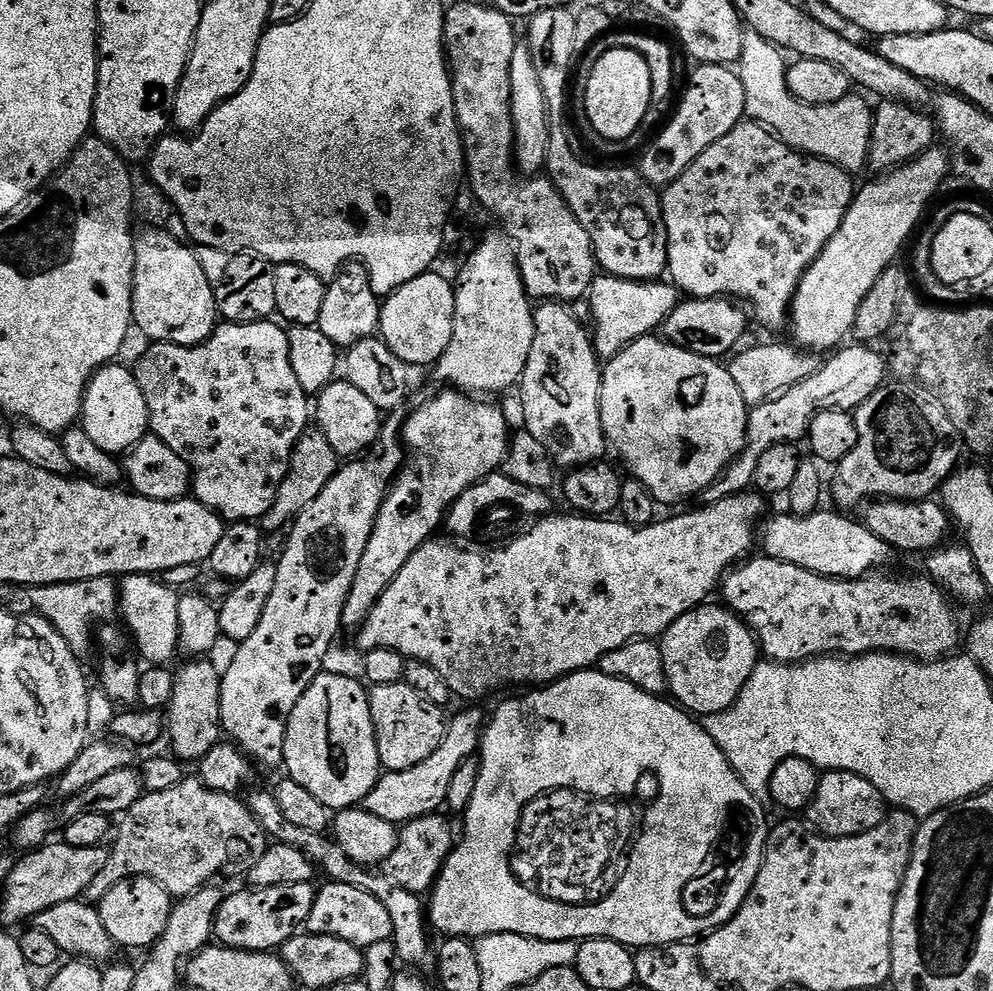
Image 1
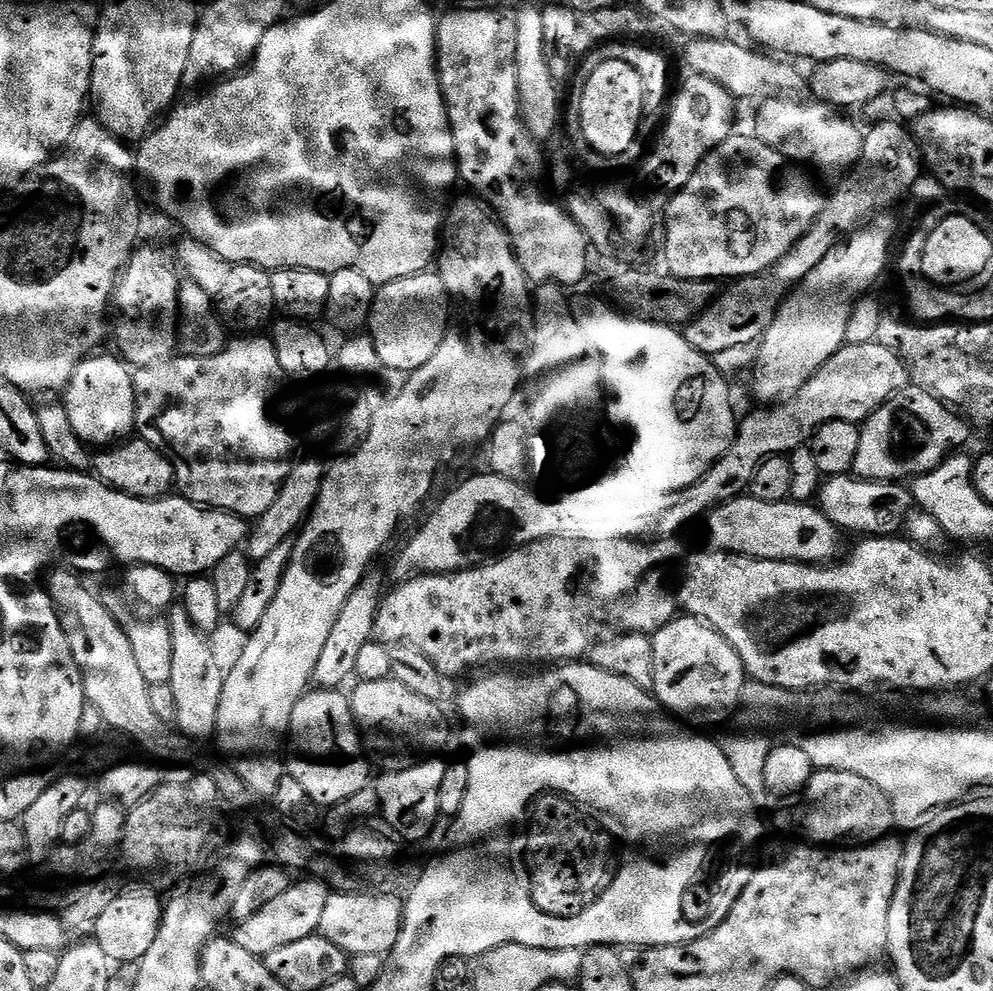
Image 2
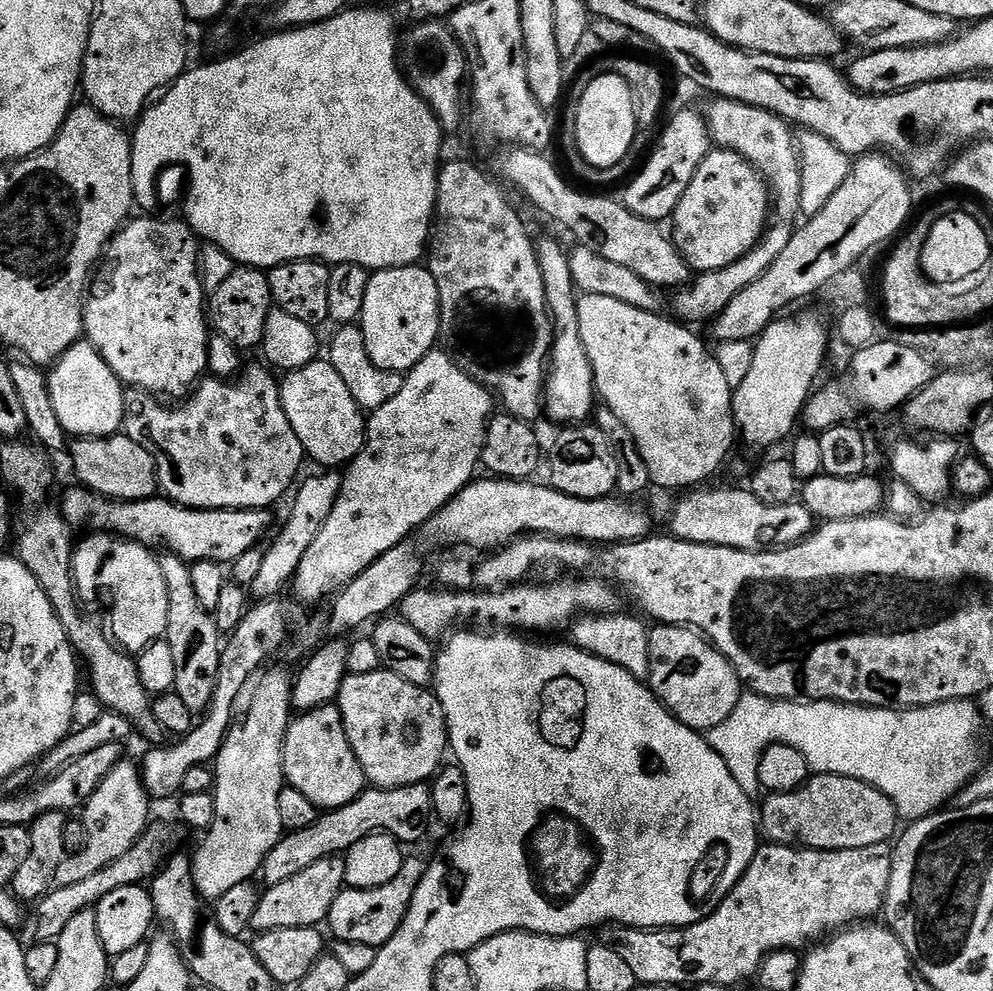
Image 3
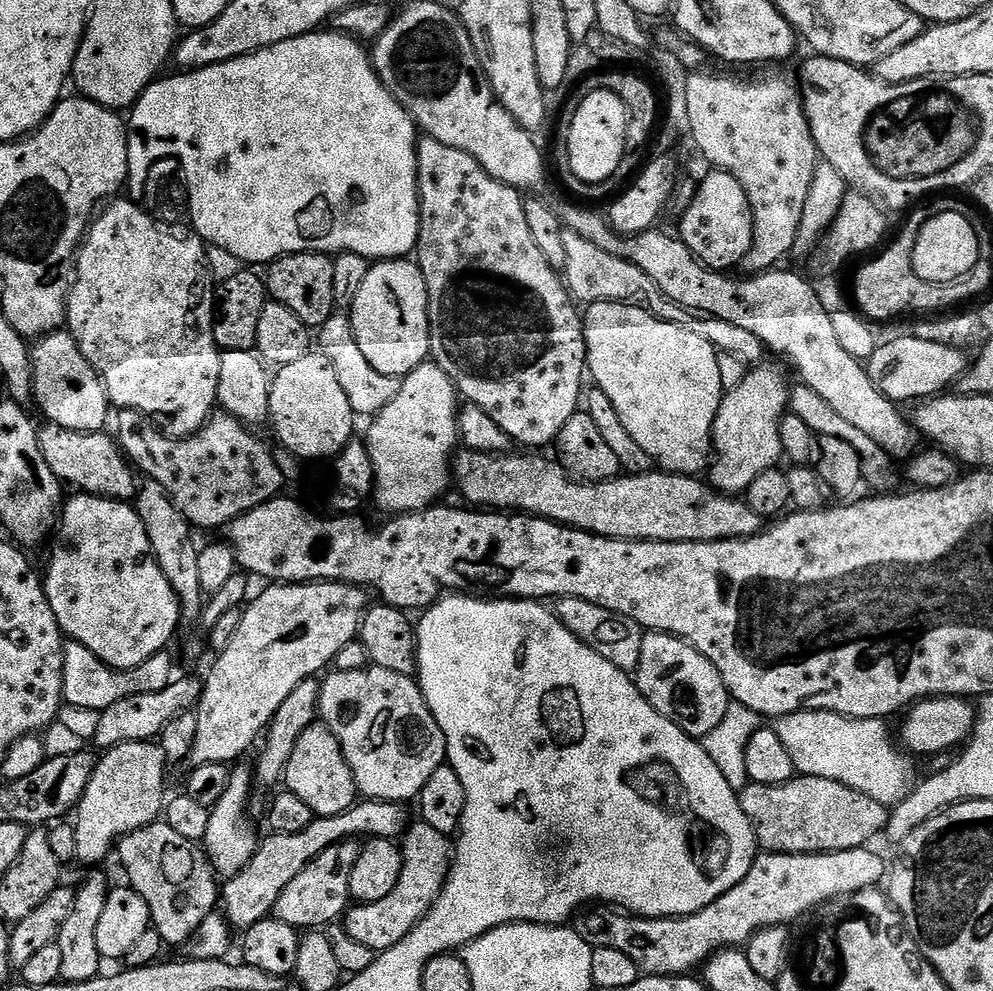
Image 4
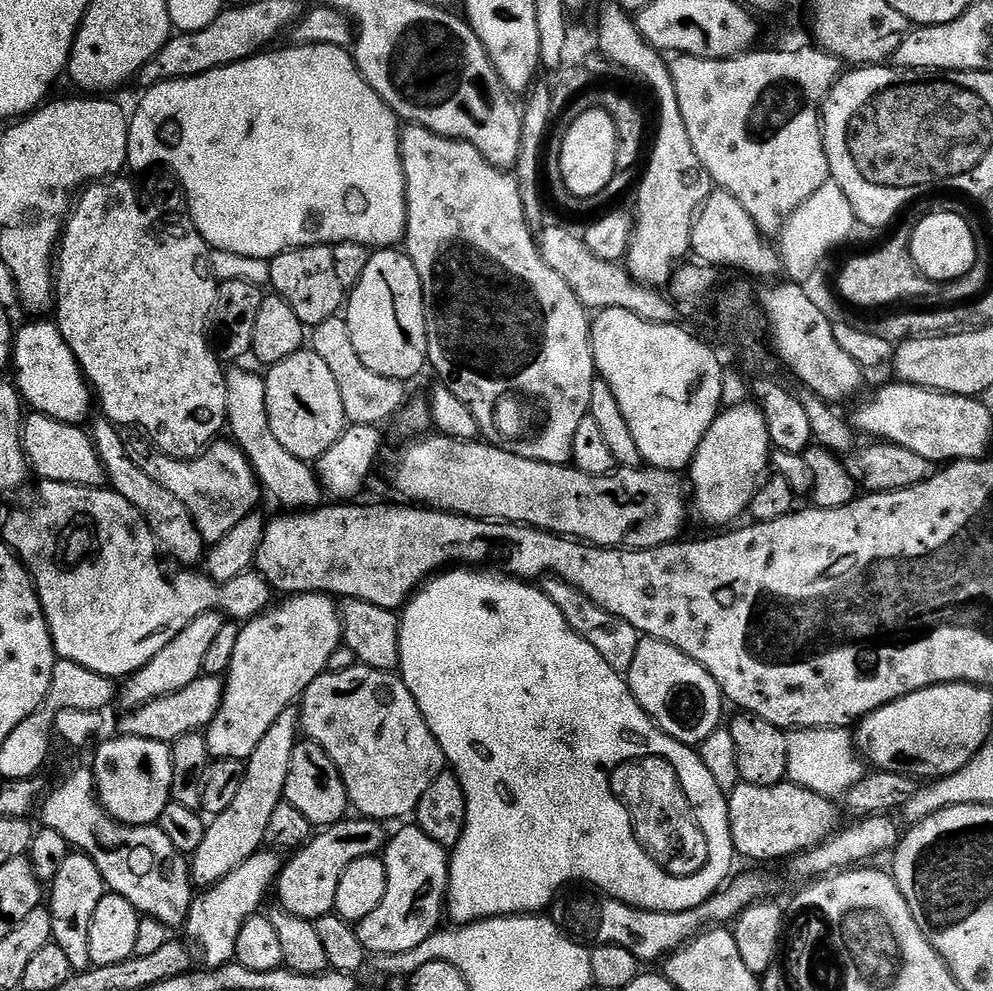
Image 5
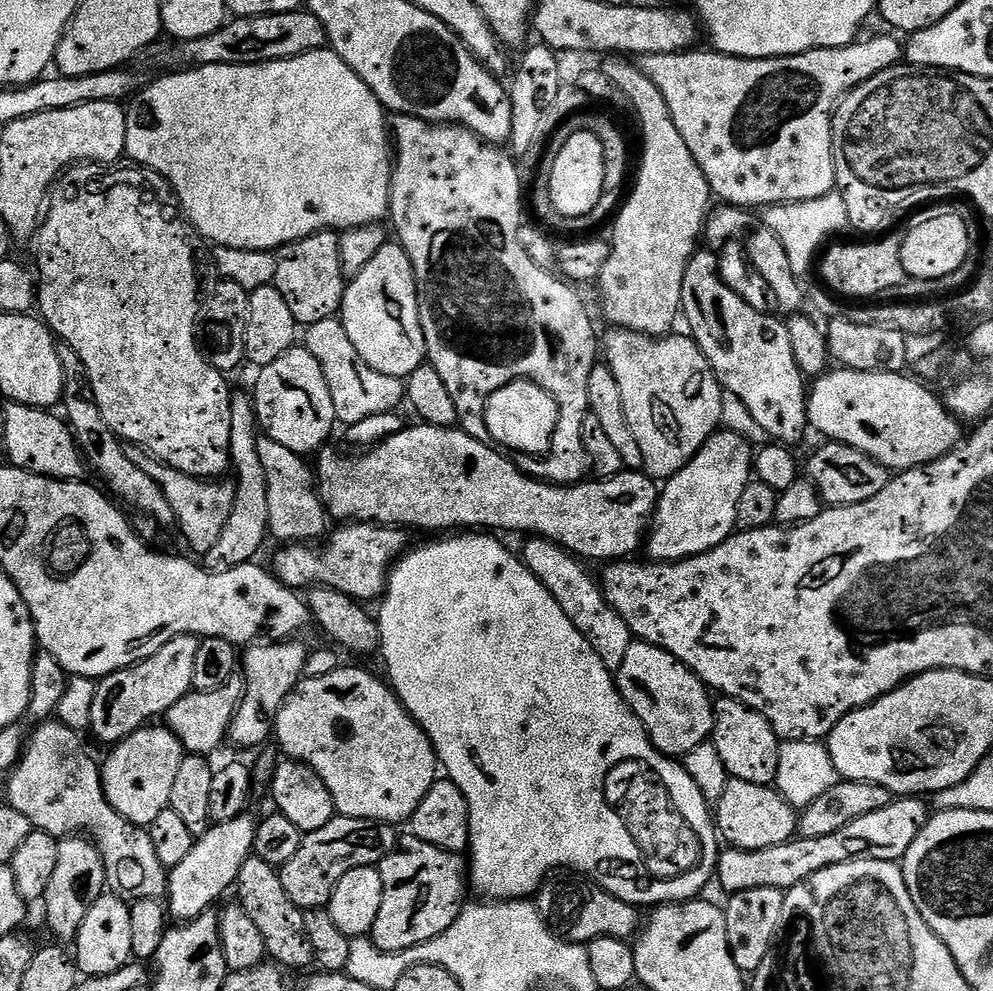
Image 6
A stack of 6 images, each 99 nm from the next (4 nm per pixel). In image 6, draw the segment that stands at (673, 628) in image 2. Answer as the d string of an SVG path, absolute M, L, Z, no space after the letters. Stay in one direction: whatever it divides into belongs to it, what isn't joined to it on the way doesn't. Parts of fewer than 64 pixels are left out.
M634 642L630 650L626 650L626 658L622 658L622 666L615 672L614 679L620 689L620 696L630 706L633 714L644 723L652 744L663 756L683 758L690 754L690 750L694 750L711 737L716 717L713 697L708 697L709 689L685 664L678 662L678 658L671 656L666 650L653 644Z

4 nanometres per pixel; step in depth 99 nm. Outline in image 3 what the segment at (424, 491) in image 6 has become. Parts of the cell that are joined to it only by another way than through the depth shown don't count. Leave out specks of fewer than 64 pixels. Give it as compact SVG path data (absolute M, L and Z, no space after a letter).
M704 486L699 490L688 490L683 493L684 496L672 508L672 528L671 535L678 540L685 540L691 544L709 544L710 546L718 546L719 548L733 548L734 550L742 550L743 552L770 552L777 548L789 548L792 544L802 542L814 531L814 517L810 514L810 510L806 510L806 506L799 502L791 504L783 504L782 506L770 506L766 502L762 502L762 498L758 498L747 487L744 488L708 488L712 486Z

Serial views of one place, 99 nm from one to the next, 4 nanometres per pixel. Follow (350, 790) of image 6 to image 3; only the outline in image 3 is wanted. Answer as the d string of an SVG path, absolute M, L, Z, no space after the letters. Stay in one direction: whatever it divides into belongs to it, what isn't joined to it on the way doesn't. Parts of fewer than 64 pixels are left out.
M387 670L357 676L349 674L342 682L338 707L346 726L346 738L350 738L350 746L354 746L354 754L369 785L387 790L422 784L431 781L445 763L444 752L446 756L450 748L448 723L435 691L414 686Z

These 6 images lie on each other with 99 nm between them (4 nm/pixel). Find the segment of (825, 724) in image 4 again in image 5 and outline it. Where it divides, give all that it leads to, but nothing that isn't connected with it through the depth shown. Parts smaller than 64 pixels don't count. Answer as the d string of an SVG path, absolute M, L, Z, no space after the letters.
M801 728L788 736L787 779L791 783L829 798L840 798L865 775L866 764L858 755L851 731L843 728Z

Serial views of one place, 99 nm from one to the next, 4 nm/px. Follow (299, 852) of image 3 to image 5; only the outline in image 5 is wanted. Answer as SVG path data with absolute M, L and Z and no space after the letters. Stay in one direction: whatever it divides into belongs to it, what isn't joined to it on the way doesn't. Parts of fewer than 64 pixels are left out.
M271 850L255 852L238 870L230 870L226 878L222 878L217 884L205 888L193 899L188 907L188 919L186 929L188 936L200 947L200 956L207 967L220 968L224 964L230 964L236 958L236 946L238 934L242 932L242 926L261 911L260 903L264 895L273 891L279 877L282 860L277 853Z

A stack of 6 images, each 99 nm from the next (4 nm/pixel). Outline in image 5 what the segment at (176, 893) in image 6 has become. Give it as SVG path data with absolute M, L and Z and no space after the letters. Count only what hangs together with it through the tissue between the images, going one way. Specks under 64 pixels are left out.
M295 707L282 710L278 714L274 726L266 730L266 735L262 737L262 742L254 746L254 754L250 754L244 766L244 781L242 786L238 786L238 794L234 802L230 802L230 810L222 814L211 817L210 823L205 830L205 836L202 838L201 845L196 852L190 856L190 880L193 885L197 884L197 889L203 890L217 884L230 870L238 870L246 858L250 858L255 852L261 851L264 835L266 834L266 825L270 823L270 814L284 800L284 787L286 786L286 774L290 774L290 754L294 754L294 746L298 742L298 733L300 732L300 713Z

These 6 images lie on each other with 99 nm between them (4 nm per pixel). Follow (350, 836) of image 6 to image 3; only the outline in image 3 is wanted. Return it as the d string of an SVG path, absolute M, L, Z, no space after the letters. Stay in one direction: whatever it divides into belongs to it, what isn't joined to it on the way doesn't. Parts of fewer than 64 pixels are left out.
M327 856L314 866L306 866L302 874L294 874L286 882L271 885L261 895L258 906L254 910L252 928L257 933L270 930L286 930L287 928L315 928L323 925L330 914L330 908L346 887L344 875L346 866L340 856Z

